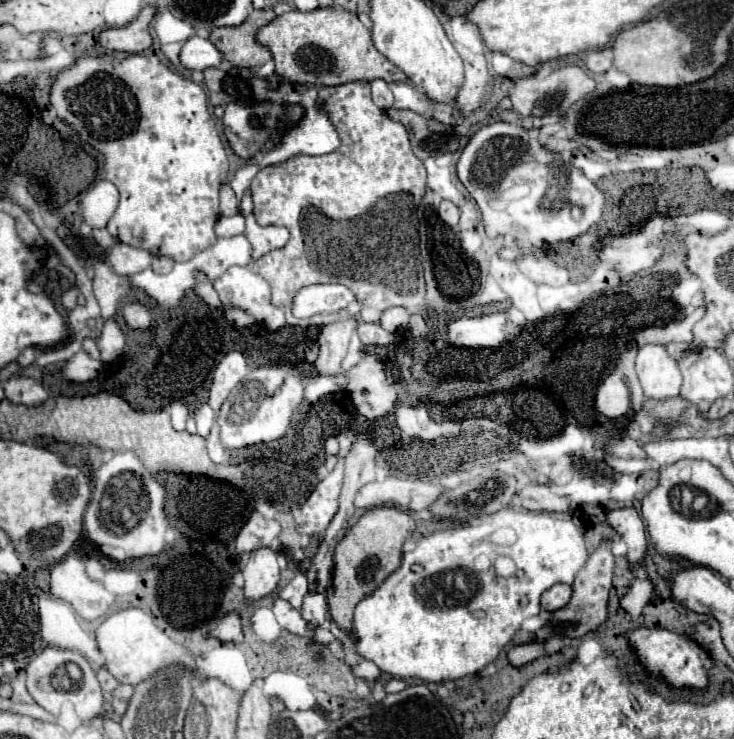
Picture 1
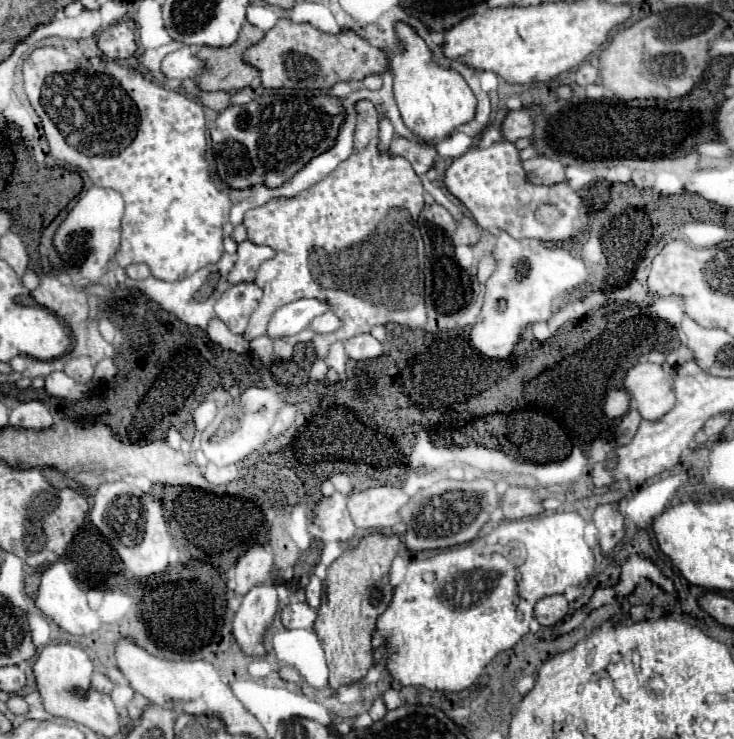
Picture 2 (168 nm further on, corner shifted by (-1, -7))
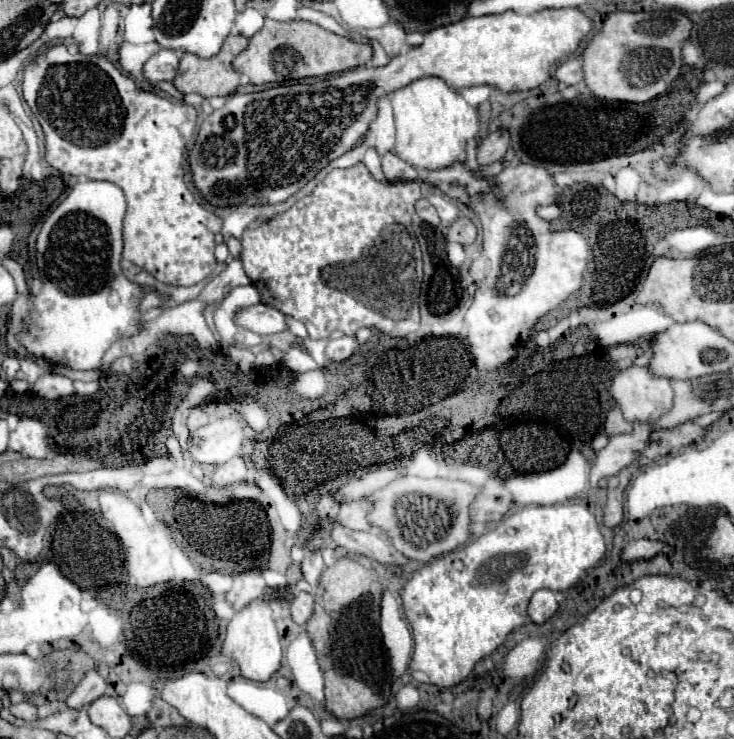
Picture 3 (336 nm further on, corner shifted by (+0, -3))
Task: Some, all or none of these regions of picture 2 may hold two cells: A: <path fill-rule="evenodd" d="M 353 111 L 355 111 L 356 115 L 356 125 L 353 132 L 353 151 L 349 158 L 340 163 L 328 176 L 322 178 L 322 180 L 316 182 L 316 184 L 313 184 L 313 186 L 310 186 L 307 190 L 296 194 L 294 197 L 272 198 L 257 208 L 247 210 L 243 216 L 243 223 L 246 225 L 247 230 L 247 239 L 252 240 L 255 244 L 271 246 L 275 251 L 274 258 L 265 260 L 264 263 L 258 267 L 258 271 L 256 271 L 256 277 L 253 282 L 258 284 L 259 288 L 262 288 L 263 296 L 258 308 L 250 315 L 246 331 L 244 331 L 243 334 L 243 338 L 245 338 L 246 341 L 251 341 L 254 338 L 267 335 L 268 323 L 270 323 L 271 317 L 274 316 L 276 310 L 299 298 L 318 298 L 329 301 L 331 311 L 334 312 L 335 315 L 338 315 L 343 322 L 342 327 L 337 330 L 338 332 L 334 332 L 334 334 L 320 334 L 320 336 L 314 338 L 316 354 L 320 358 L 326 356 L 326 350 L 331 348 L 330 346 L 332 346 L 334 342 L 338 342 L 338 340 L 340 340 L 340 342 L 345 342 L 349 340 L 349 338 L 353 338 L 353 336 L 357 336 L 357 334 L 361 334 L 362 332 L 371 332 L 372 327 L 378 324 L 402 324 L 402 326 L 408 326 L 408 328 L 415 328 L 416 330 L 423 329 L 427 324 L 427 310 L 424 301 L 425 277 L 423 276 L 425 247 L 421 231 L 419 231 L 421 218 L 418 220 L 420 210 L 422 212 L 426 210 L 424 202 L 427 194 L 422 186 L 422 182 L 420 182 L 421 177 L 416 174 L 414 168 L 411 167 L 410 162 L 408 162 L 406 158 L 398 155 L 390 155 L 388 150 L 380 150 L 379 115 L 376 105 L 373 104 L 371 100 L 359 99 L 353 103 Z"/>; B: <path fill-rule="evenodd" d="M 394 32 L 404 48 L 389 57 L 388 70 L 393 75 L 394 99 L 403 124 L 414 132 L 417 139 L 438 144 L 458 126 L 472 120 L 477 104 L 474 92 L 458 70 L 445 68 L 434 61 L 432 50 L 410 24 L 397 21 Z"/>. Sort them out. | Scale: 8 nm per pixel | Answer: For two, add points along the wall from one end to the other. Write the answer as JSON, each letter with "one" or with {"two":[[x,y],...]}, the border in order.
{"A":"one","B":"one"}

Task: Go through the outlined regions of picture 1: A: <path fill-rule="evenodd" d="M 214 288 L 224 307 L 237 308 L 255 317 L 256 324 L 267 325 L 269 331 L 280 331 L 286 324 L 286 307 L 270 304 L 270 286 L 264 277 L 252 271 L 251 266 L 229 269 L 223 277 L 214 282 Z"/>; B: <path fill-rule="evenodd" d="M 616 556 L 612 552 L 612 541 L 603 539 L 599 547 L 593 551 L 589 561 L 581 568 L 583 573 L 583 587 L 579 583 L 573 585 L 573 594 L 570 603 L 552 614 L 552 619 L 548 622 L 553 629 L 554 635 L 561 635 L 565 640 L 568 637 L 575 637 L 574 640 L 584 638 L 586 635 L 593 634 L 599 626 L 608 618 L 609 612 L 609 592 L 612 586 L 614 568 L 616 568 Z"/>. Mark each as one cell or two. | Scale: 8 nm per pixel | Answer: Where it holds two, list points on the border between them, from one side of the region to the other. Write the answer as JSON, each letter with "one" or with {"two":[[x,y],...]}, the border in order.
{"A":"one","B":"one"}

